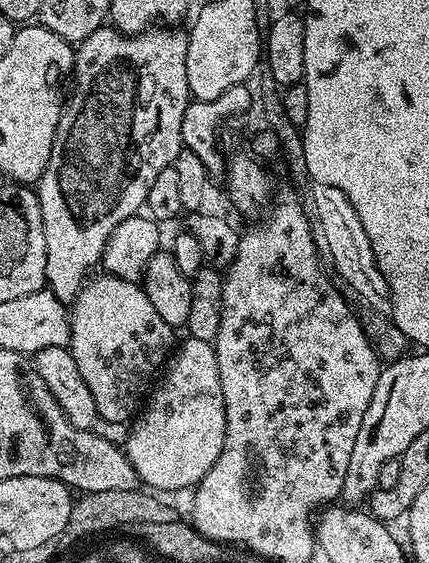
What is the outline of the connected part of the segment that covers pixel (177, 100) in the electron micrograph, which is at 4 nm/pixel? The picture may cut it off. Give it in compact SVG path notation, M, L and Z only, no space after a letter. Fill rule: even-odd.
M106 24L101 26L95 32L91 32L91 36L87 36L80 42L76 47L75 57L71 63L71 69L73 69L73 95L68 95L67 101L64 103L61 111L61 119L57 125L57 135L53 141L53 147L51 148L51 160L47 164L47 168L43 172L41 181L36 183L35 189L37 192L37 199L41 205L41 211L43 212L43 236L45 237L45 251L47 252L47 268L45 269L45 281L47 283L47 289L57 297L60 302L66 304L72 304L77 299L77 294L81 290L82 286L85 285L87 279L94 273L93 269L98 269L101 257L105 251L105 242L111 236L111 232L115 232L115 228L119 228L119 224L123 220L134 217L144 207L145 201L147 200L147 192L151 188L151 184L159 177L159 172L163 172L163 168L173 165L173 161L179 156L179 152L183 149L183 143L181 141L181 129L183 128L183 112L189 107L191 101L191 95L187 88L187 40L189 39L188 33L184 29L177 30L173 28L154 28L145 31L144 34L123 34L119 30L114 30L112 25Z

